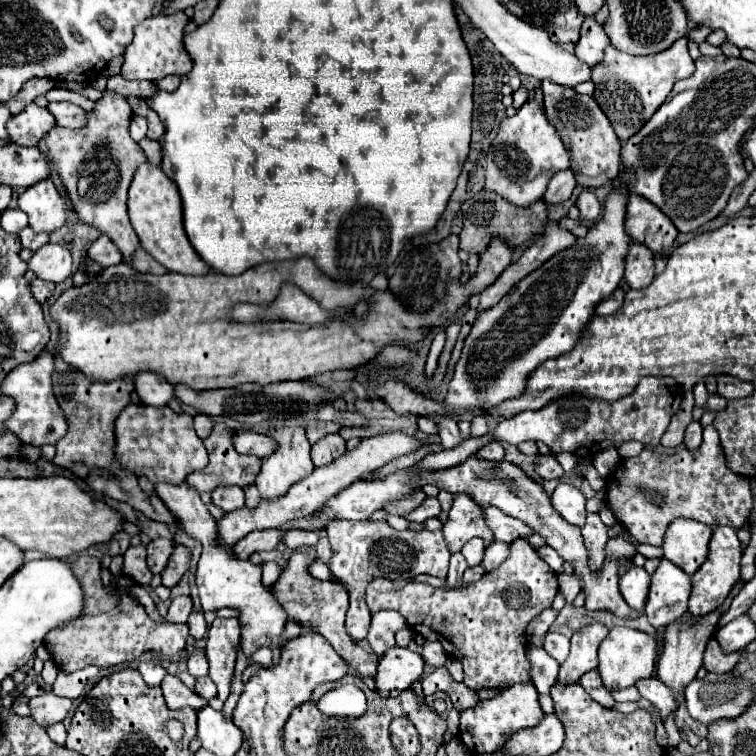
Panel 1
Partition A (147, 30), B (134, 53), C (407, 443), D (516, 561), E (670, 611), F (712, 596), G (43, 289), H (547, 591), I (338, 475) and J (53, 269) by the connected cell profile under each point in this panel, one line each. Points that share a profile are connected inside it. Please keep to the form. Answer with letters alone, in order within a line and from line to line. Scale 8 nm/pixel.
A B
C I
D H
E
F
G
J

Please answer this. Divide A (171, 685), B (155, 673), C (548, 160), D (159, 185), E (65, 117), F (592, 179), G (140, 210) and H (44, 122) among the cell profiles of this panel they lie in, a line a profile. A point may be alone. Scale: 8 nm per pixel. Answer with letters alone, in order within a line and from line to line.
A
B
C
D G
E
F
H

